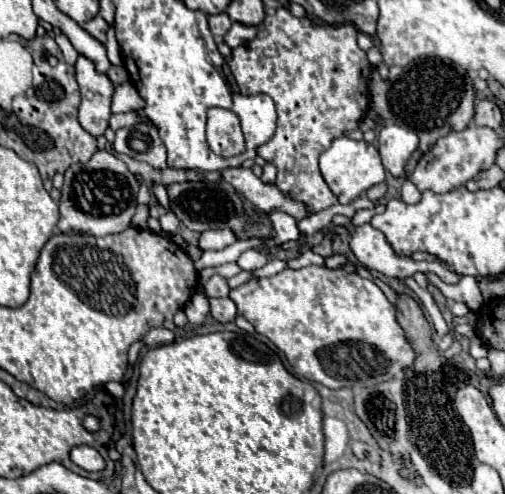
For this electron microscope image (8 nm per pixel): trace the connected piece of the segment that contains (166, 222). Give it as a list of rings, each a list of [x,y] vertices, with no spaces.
[[[166,212],[164,216],[160,216],[160,226],[162,226],[162,232],[164,234],[168,234],[168,236],[172,236],[172,234],[176,234],[176,228],[178,228],[178,218],[172,214],[172,212]]]

